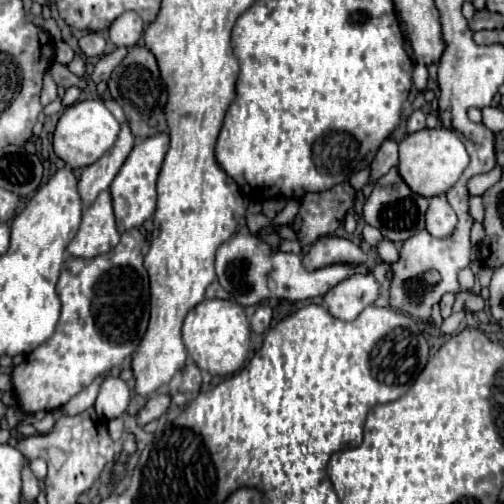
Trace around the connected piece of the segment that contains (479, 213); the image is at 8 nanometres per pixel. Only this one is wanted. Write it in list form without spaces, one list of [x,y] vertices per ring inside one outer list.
[[[470,196],[470,216],[476,222],[482,222],[482,218],[484,218],[484,206],[482,206],[482,198],[480,196]]]

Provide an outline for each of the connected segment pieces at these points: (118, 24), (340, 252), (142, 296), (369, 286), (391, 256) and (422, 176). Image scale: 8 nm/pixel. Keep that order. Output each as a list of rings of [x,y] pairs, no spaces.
[[[124,12],[120,18],[116,18],[116,22],[112,22],[110,40],[116,46],[130,48],[140,40],[142,30],[144,30],[142,18],[136,12]]]
[[[326,236],[320,238],[308,254],[304,254],[302,264],[306,270],[318,270],[322,266],[334,264],[334,262],[348,262],[348,264],[364,264],[366,254],[350,240],[338,238],[338,236]]]
[[[132,228],[122,234],[120,244],[108,254],[94,258],[66,256],[56,286],[62,302],[58,326],[52,338],[34,348],[10,374],[18,404],[26,414],[62,408],[96,376],[118,368],[124,358],[138,350],[150,318],[150,290],[148,274],[142,266],[142,244],[142,232]]]
[[[354,274],[324,294],[324,306],[334,318],[354,320],[378,298],[378,282],[372,274]]]
[[[380,240],[378,246],[376,246],[376,250],[378,250],[378,256],[380,256],[382,262],[392,264],[392,262],[398,260],[398,250],[396,250],[396,246],[394,246],[392,242],[388,242],[388,240]]]
[[[442,126],[434,130],[424,128],[420,132],[408,134],[400,142],[400,162],[398,162],[400,176],[404,178],[404,182],[412,192],[424,198],[432,198],[448,192],[458,182],[466,166],[468,166],[466,148],[462,140],[456,136],[456,132],[448,128],[442,128]]]

